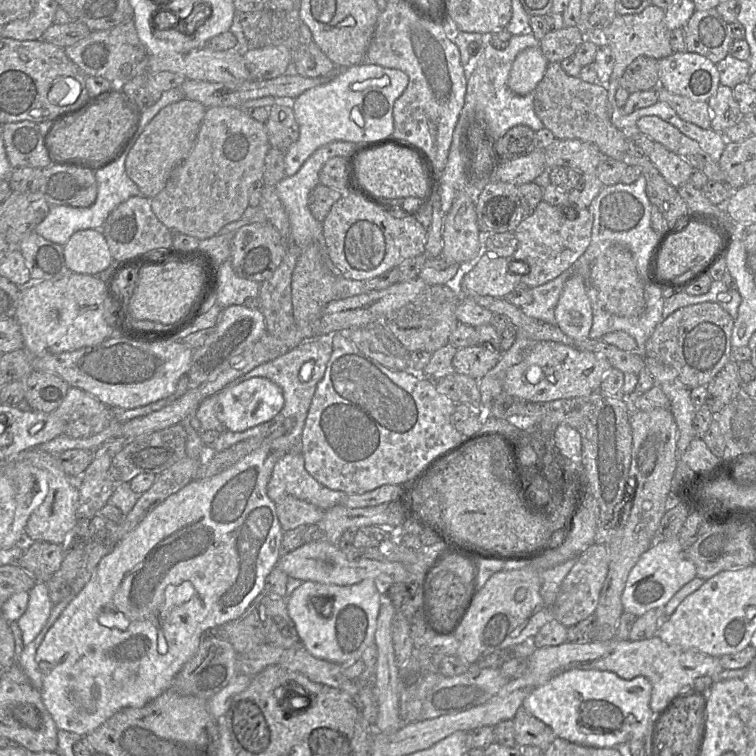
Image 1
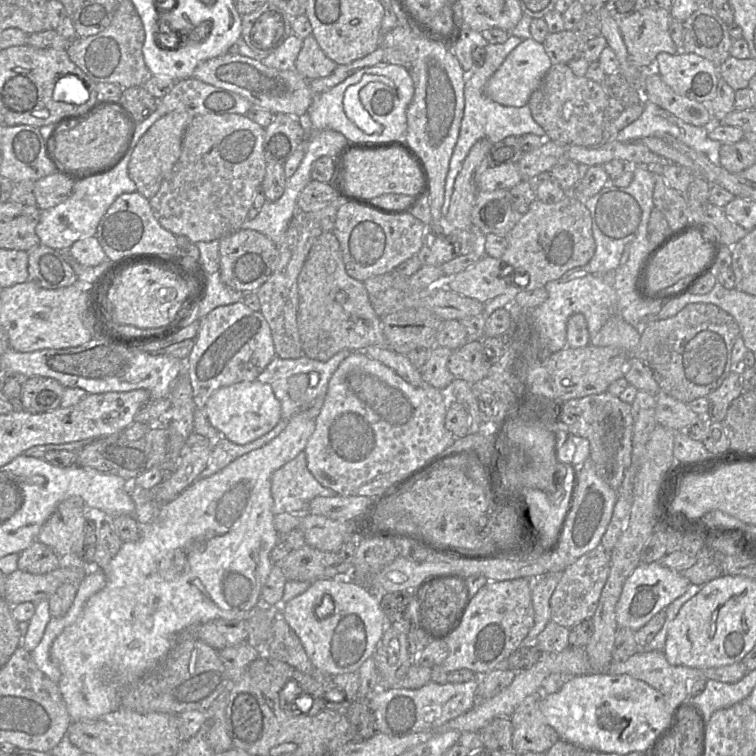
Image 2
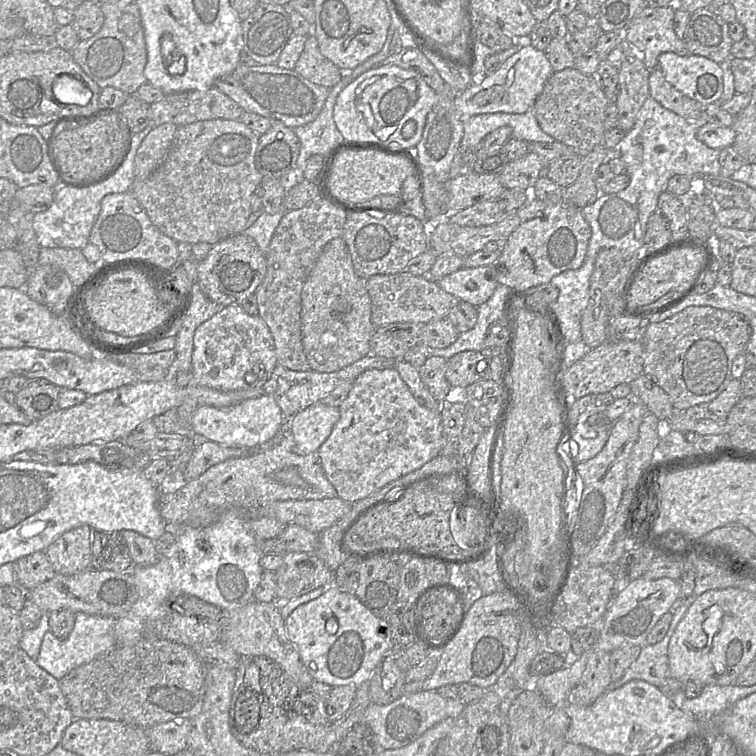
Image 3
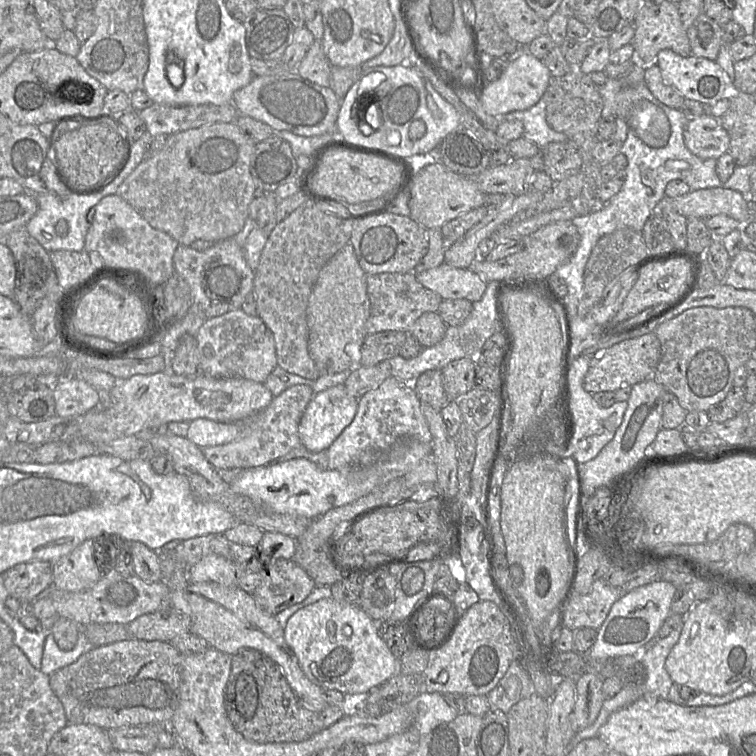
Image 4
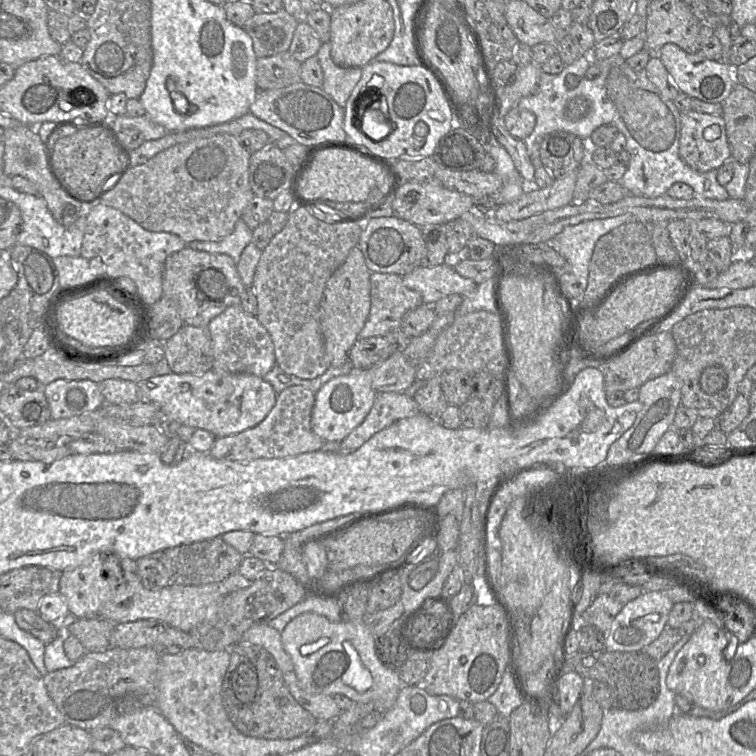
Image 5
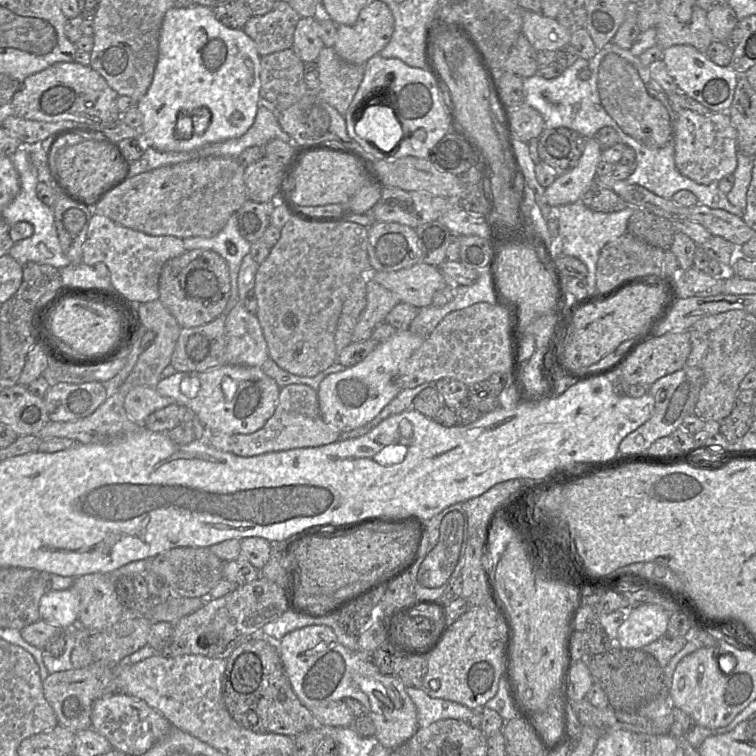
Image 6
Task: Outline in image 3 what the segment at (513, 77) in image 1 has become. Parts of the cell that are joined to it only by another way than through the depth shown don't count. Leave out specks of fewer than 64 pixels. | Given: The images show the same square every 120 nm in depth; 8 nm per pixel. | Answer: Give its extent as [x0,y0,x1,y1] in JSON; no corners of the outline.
[454,45,553,117]

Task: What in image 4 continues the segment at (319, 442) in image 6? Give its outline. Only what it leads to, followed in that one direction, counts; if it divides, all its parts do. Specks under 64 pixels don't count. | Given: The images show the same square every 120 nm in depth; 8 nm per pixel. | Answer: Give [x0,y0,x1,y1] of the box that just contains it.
[203,385,313,471]

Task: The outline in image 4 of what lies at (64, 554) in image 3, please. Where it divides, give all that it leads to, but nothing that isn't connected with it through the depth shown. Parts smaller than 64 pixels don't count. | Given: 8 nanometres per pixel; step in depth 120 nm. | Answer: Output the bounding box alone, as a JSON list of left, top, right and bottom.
[52,539,102,592]

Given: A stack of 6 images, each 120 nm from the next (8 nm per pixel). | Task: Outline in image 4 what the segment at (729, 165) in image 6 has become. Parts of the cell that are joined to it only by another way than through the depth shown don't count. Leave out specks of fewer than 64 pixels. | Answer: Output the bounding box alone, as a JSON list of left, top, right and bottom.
[683,115,730,159]

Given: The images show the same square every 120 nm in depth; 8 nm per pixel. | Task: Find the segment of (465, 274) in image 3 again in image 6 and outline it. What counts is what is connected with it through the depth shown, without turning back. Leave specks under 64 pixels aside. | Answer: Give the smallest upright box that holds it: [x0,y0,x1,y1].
[369,262,447,308]

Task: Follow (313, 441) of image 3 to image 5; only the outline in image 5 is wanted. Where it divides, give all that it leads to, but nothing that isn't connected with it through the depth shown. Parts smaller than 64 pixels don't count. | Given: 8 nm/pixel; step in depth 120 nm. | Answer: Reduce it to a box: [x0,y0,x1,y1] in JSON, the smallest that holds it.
[311,368,376,442]

